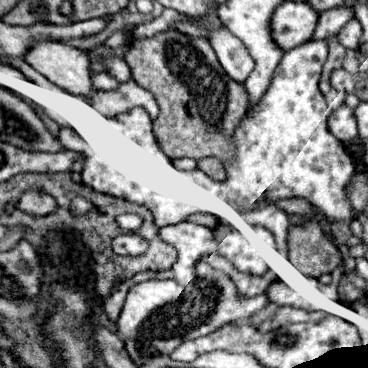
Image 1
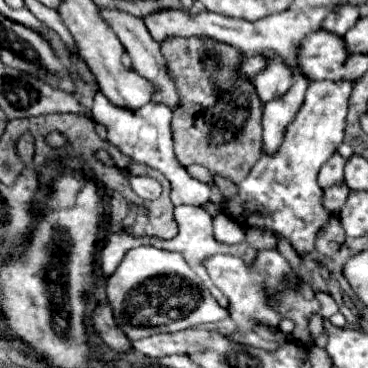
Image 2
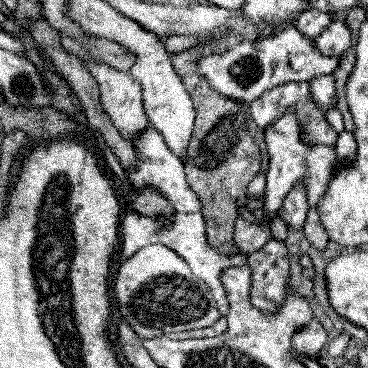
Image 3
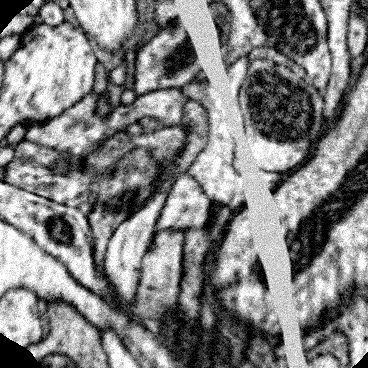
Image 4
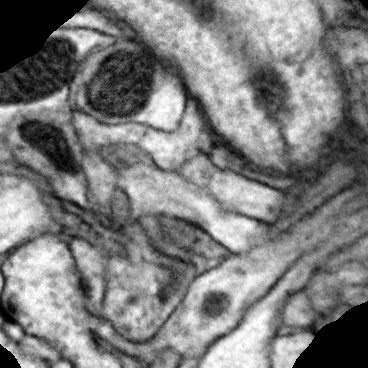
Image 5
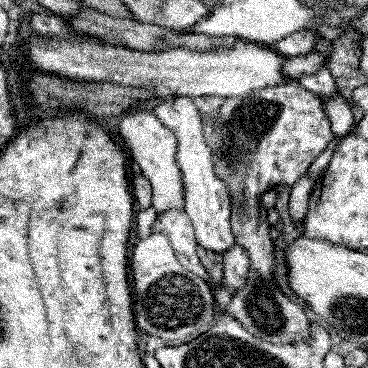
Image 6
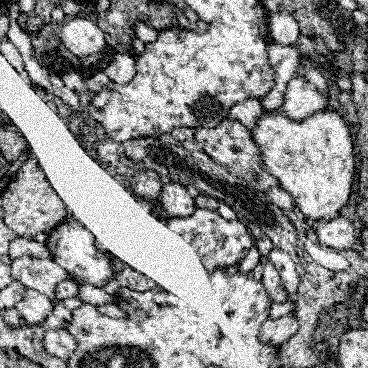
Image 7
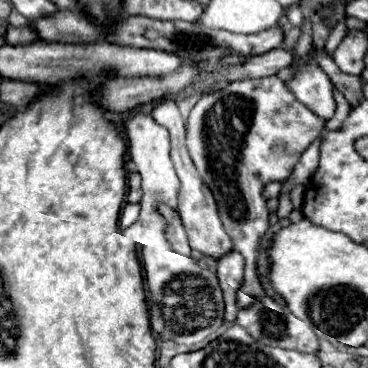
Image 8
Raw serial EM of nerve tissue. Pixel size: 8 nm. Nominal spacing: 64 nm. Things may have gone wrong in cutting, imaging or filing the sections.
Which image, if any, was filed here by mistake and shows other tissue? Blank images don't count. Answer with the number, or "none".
7

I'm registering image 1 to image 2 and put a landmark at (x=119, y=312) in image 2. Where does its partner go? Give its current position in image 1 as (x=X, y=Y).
(x=136, y=347)

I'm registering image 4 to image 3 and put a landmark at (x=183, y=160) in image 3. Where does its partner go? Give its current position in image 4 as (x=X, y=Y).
(x=146, y=213)

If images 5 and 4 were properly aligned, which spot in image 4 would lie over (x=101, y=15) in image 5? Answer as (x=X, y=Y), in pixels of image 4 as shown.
(x=344, y=76)

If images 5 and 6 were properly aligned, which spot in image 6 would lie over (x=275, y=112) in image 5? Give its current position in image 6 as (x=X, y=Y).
(x=66, y=187)

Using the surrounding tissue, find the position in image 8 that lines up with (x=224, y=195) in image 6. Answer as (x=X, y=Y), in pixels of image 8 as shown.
(x=212, y=189)

